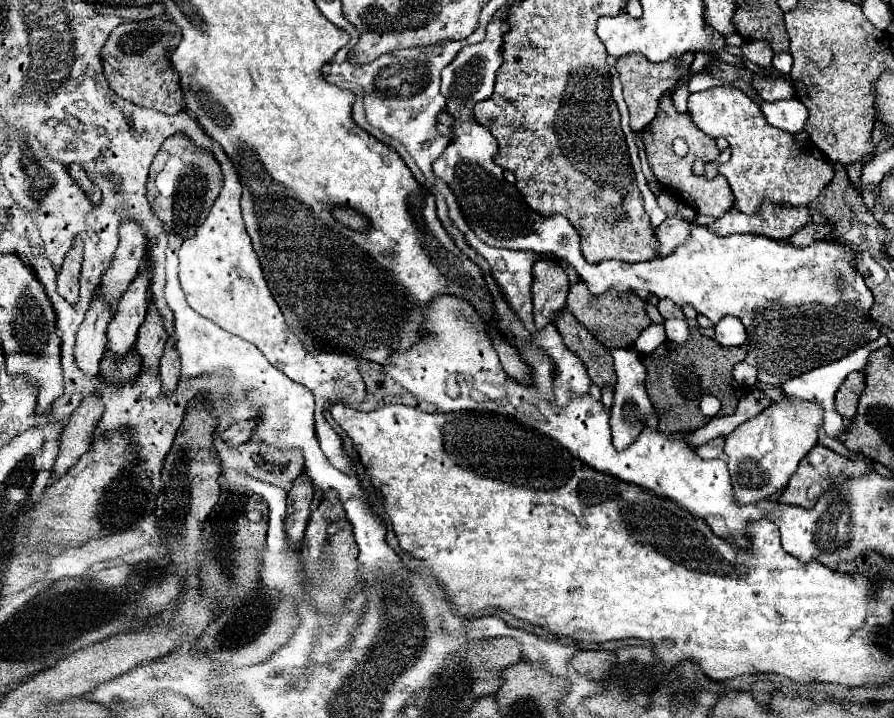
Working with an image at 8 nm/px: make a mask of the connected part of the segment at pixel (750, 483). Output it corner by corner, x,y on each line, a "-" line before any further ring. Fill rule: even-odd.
785,397
783,401
769,405
757,417
745,421
731,435
727,435
725,453
729,457
729,473
735,487
735,501
739,505
767,499
787,485
801,459
818,442
821,415
823,411
817,407
817,403

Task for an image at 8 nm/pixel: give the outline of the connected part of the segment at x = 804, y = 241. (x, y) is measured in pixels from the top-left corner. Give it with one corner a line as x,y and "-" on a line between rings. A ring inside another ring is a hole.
807,223
801,231
797,231
795,235
789,237
789,243
795,247
807,247
811,243
815,243
817,239
825,239
827,237
827,227
819,227
815,223

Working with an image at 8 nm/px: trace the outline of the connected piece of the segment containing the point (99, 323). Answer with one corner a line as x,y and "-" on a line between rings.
93,299
85,315
85,321
79,327
73,355
75,355
77,367
87,377
95,377
99,373
99,361
105,353
105,343
107,343
105,329
111,317
113,317
113,311
103,311
103,307
99,307
99,303
95,303

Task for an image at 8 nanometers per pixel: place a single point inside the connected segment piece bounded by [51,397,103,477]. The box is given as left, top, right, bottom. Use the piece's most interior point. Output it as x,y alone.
76,437

